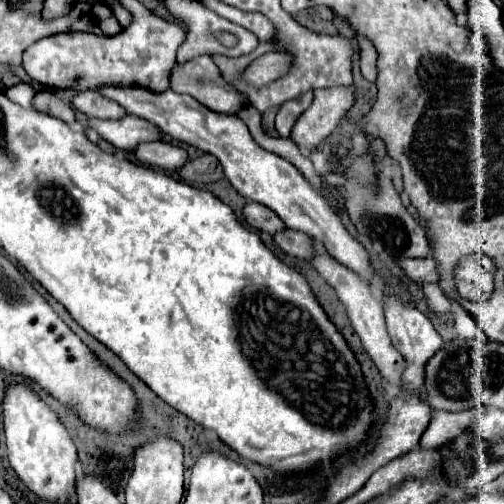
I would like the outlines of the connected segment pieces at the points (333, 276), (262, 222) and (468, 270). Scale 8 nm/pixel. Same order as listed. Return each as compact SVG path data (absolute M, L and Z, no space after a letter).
M316 243L316 257L312 259L312 265L316 267L316 271L336 289L340 301L346 305L348 317L352 321L354 331L358 333L358 337L362 339L362 345L366 349L366 353L372 357L372 361L376 363L376 367L382 373L382 379L394 387L402 389L402 373L406 369L406 359L394 349L394 345L390 343L388 331L386 331L386 323L384 323L384 313L382 313L382 303L378 299L378 295L368 287L366 281L362 281L356 273L352 273L350 269L346 269L344 265L340 265L338 261L334 261L322 245Z
M248 203L244 207L244 217L252 227L256 227L256 229L260 229L264 233L276 235L276 233L286 231L286 225L282 223L282 219L272 209L268 209L268 207L260 205L260 203Z
M484 253L464 257L456 267L456 289L460 297L482 303L488 301L494 287L494 271L494 261Z

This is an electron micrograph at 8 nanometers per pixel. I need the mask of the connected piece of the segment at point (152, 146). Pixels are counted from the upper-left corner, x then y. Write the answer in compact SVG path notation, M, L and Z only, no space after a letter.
M142 143L136 149L136 157L140 163L158 167L168 173L178 173L188 163L188 153L182 147L170 143Z

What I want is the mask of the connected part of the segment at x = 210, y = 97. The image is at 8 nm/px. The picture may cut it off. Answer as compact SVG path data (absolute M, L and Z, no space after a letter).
M198 55L186 63L176 63L170 73L170 89L176 93L188 93L196 101L218 113L238 113L244 107L242 99L246 97L246 93L238 91L230 81L222 77L222 71L208 55Z

